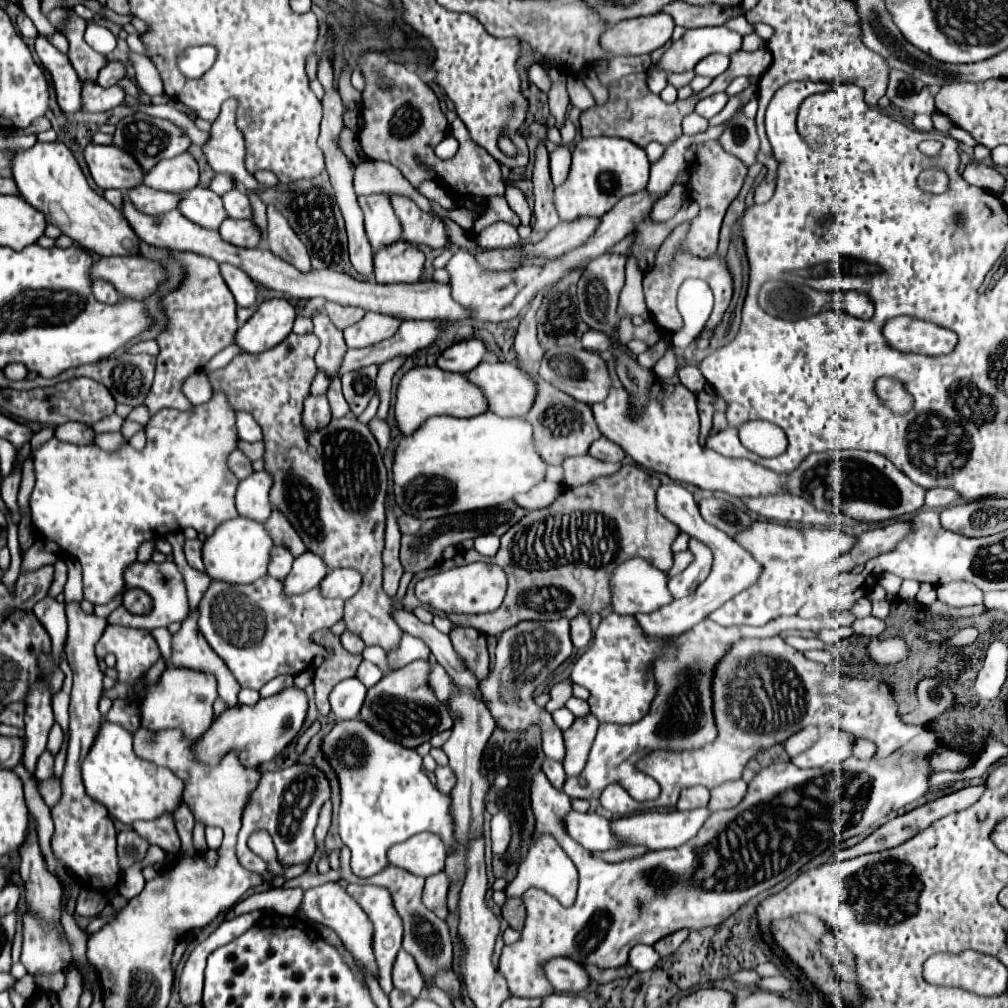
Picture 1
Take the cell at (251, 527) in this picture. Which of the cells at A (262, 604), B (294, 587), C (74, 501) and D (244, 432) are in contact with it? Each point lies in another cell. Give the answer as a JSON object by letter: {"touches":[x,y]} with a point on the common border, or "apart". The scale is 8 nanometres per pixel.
{"A":{"touches":[238,583]},"B":"apart","C":{"touches":[221,523]},"D":"apart"}

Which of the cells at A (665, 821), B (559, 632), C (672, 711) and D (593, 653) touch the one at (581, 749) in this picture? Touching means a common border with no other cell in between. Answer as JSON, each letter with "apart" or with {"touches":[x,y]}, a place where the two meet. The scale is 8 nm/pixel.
{"A":"apart","B":{"touches":[564,746]},"C":{"touches":[588,753]},"D":{"touches":[595,715]}}

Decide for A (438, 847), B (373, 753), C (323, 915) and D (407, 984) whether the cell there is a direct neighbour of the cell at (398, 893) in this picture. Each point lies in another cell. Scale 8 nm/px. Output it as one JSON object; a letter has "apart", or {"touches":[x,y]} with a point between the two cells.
{"A":{"touches":[407,870]},"B":{"touches":[353,871]},"C":{"touches":[335,881]},"D":{"touches":[415,961]}}

